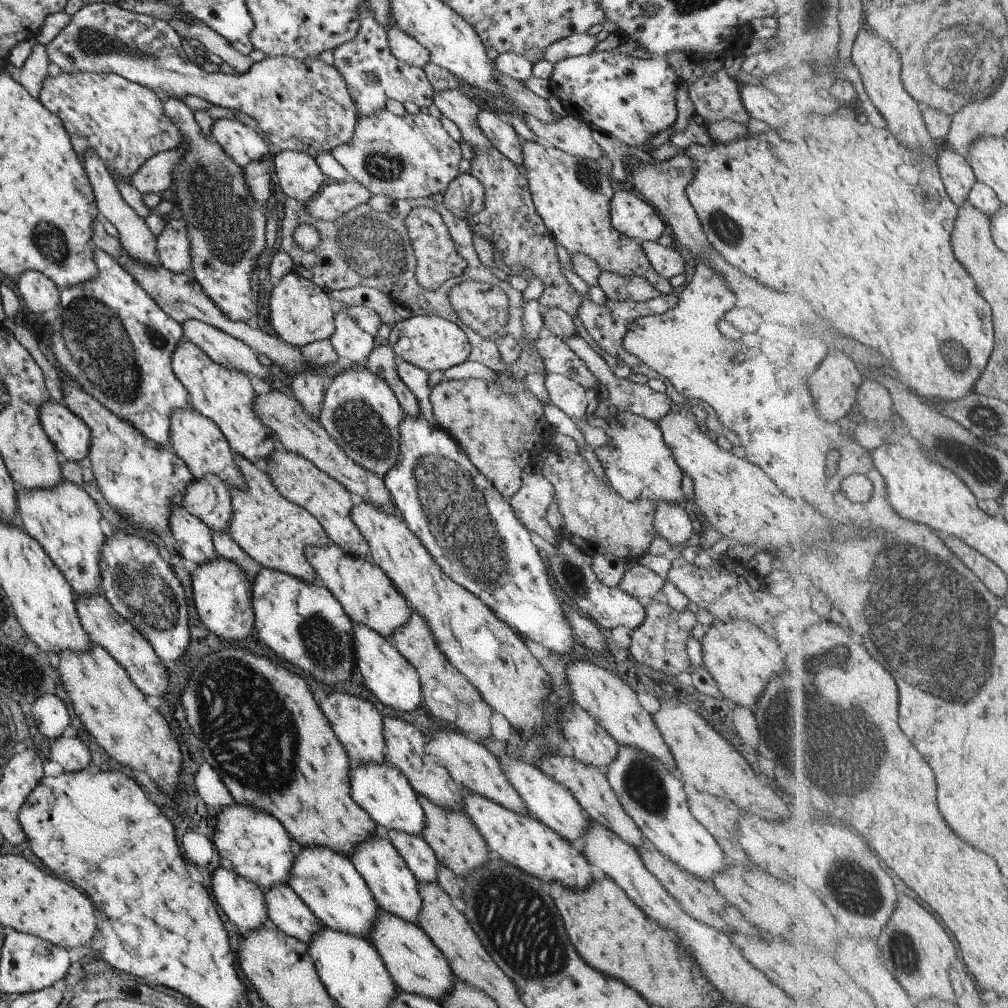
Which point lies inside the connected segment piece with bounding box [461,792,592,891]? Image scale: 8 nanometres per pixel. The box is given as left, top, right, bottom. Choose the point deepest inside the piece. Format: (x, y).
(519, 839)

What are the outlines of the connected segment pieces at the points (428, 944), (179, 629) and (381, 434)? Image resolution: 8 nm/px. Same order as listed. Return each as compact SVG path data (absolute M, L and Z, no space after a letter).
M378 908L372 927L368 930L367 939L381 957L397 990L424 996L425 998L434 1000L436 1003L440 1002L449 989L452 990L452 980L454 978L452 970L449 968L442 952L431 942L431 939L416 923L401 920L398 916L390 915L387 911Z
M116 529L104 537L98 554L100 592L110 605L153 647L155 654L167 662L175 662L189 642L187 606L183 588L170 567L159 555L157 545L135 534Z
M346 364L347 368L329 378L322 398L323 407L317 416L325 432L339 445L339 448L354 463L375 474L384 475L395 463L398 456L399 419L403 410L387 383L377 375L372 375L363 365Z

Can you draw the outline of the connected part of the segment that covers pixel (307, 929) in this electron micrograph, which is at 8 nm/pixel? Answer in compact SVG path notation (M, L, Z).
M281 883L263 890L263 898L268 919L279 930L285 934L308 944L313 933L320 929L320 923L315 915L306 907L306 904L288 887L288 884Z

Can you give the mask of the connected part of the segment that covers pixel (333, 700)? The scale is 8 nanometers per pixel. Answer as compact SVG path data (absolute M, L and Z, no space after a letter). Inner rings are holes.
M329 689L327 696L321 700L321 710L329 721L331 730L337 740L342 744L348 756L349 764L356 763L383 763L384 738L382 733L382 715L375 709L373 704L366 699L353 696L344 691Z

